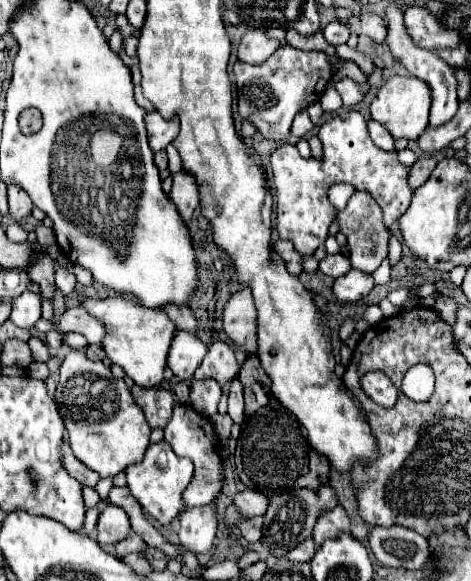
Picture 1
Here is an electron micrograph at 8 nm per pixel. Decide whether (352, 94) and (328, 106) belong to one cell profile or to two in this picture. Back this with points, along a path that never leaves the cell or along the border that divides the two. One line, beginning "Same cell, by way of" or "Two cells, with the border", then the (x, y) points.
Two cells, with the border (334, 86), (340, 96), (341, 108)

